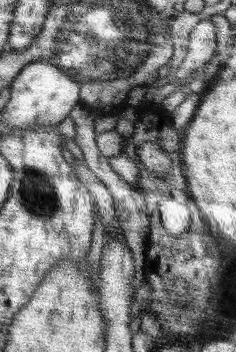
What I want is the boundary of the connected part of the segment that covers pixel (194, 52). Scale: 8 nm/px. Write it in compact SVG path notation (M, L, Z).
M210 19L198 21L189 36L189 47L178 70L173 74L174 82L185 79L203 66L216 52L216 27Z

